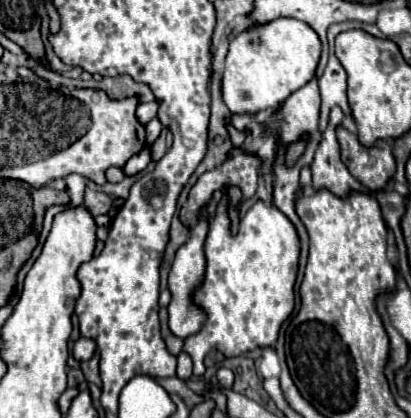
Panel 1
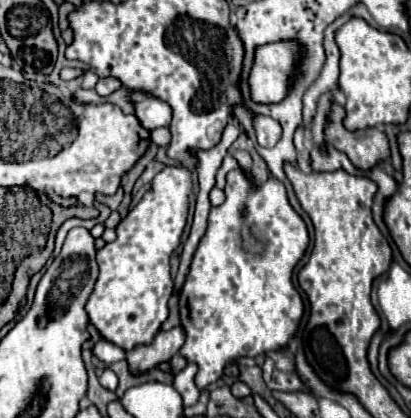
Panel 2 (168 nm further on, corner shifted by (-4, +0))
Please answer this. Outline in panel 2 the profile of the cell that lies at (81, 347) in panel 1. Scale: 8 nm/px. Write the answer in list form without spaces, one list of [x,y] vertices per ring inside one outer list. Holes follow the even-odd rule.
[[[99,340],[93,348],[93,354],[103,360],[105,364],[111,364],[111,362],[117,362],[117,360],[123,360],[125,358],[125,350],[123,348],[117,348],[113,342],[109,340]]]

